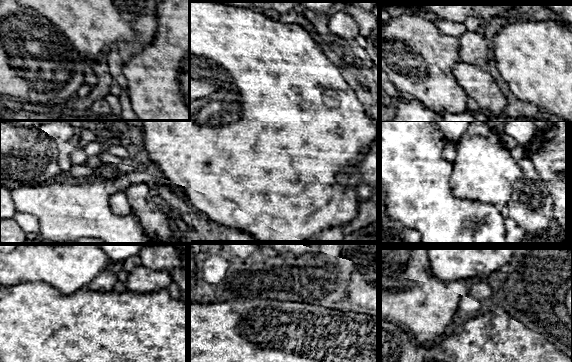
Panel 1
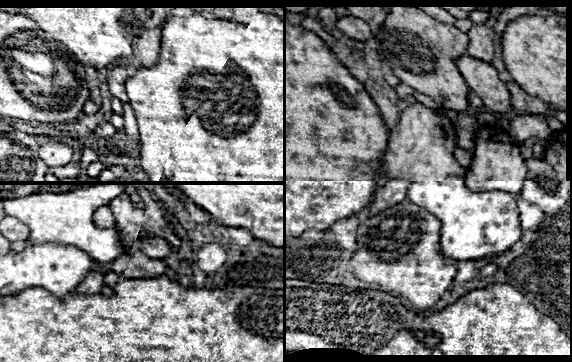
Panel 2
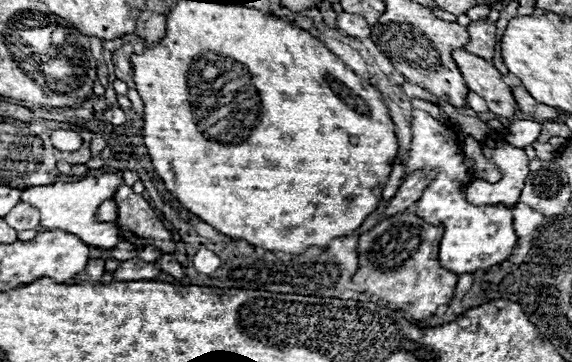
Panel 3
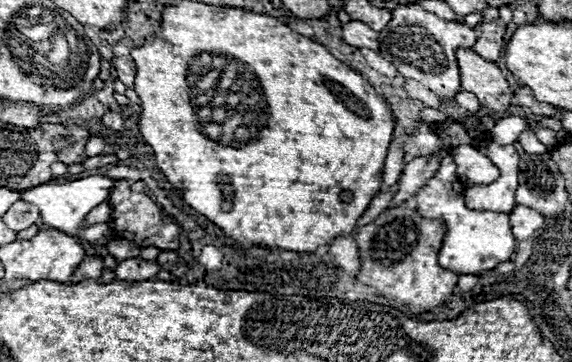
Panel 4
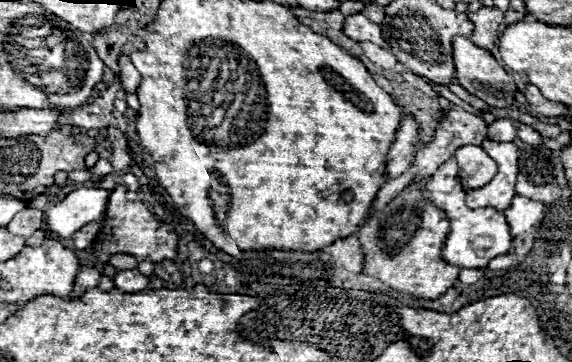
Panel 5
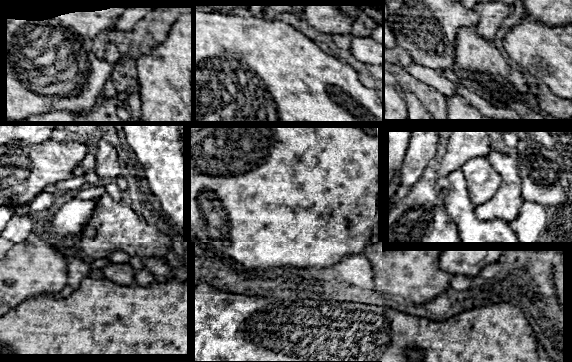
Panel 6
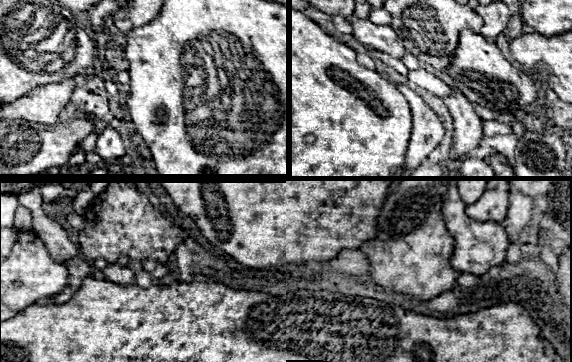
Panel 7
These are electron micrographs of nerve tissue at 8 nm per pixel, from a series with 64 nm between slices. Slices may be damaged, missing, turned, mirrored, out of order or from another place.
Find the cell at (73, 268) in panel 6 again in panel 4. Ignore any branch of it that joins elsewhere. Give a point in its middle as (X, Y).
(91, 268)

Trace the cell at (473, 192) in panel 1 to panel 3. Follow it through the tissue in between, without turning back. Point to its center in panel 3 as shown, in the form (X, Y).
(514, 162)

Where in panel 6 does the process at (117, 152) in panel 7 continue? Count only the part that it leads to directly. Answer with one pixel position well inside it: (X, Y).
(106, 167)

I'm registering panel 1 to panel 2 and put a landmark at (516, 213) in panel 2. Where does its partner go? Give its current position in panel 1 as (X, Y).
(500, 227)

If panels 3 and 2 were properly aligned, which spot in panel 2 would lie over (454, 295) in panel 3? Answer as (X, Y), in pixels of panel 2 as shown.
(457, 279)

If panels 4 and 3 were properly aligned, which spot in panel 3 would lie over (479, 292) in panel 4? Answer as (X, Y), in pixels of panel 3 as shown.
(480, 294)

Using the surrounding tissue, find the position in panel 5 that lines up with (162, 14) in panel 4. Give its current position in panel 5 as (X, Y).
(161, 6)

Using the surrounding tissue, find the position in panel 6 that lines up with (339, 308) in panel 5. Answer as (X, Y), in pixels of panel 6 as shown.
(345, 322)

